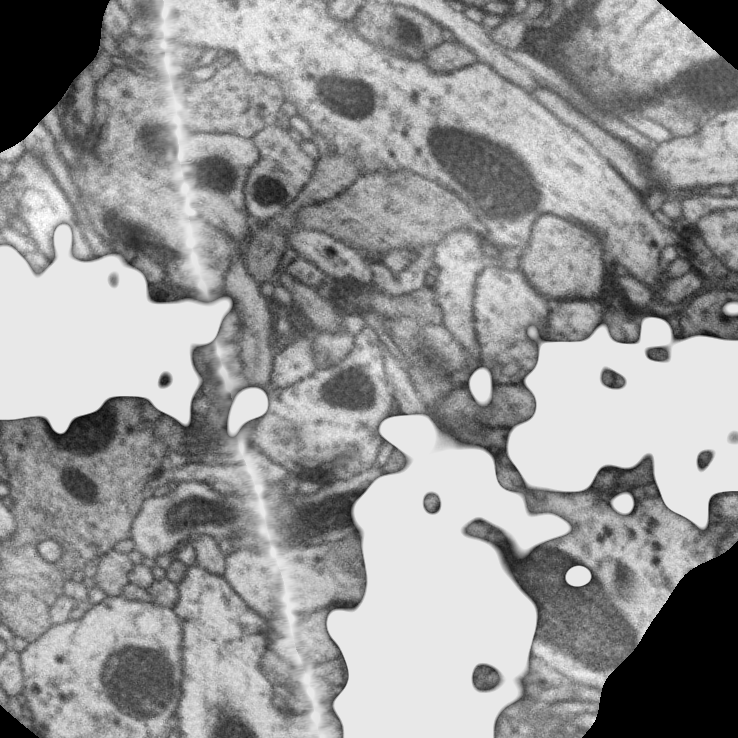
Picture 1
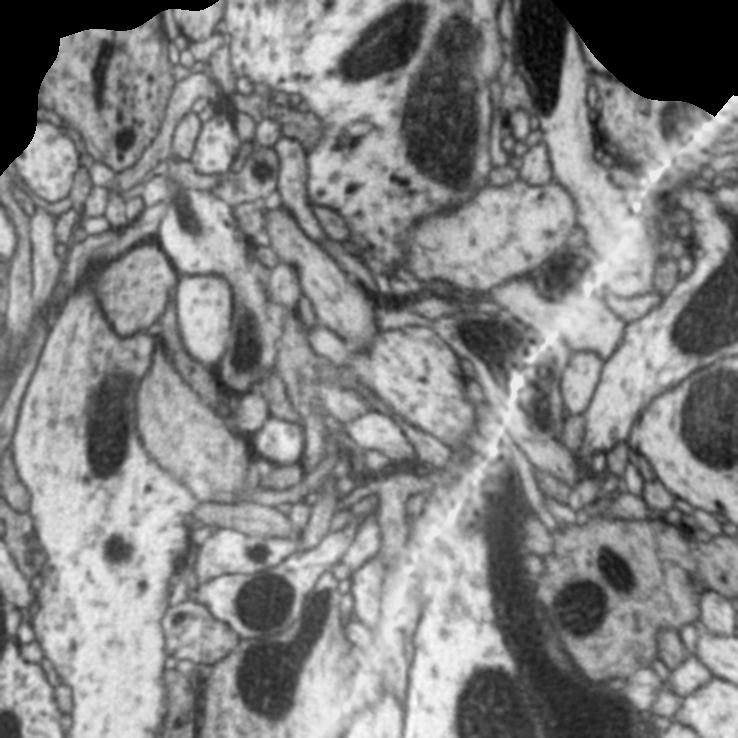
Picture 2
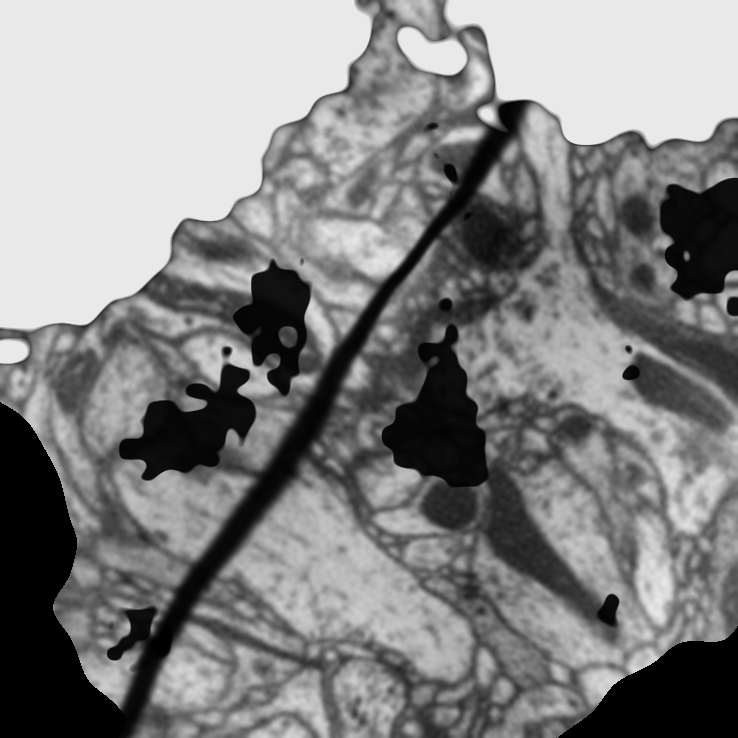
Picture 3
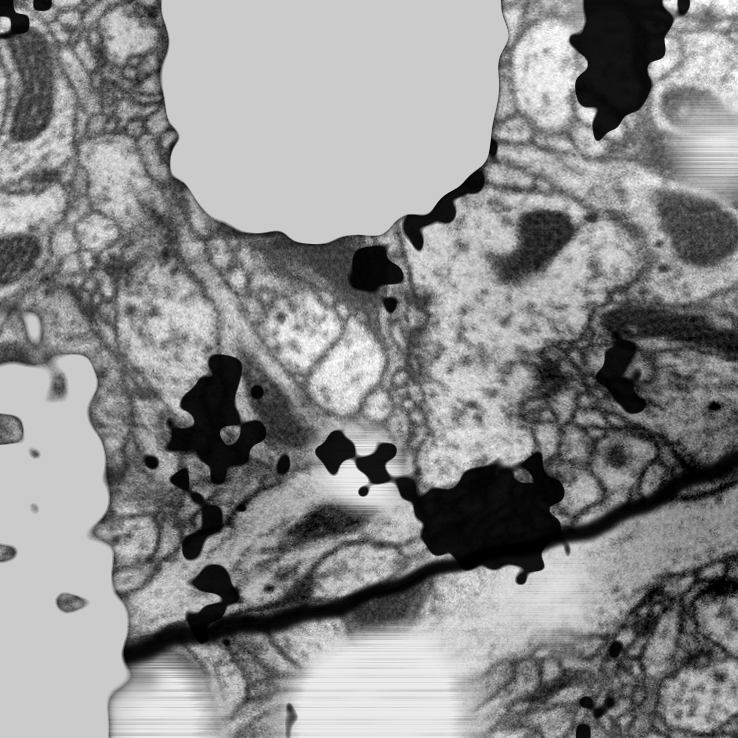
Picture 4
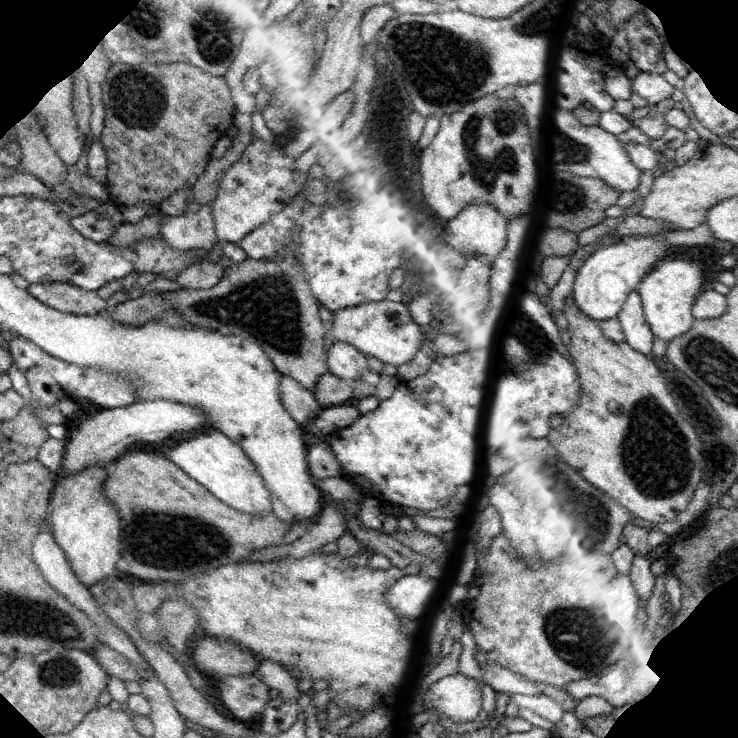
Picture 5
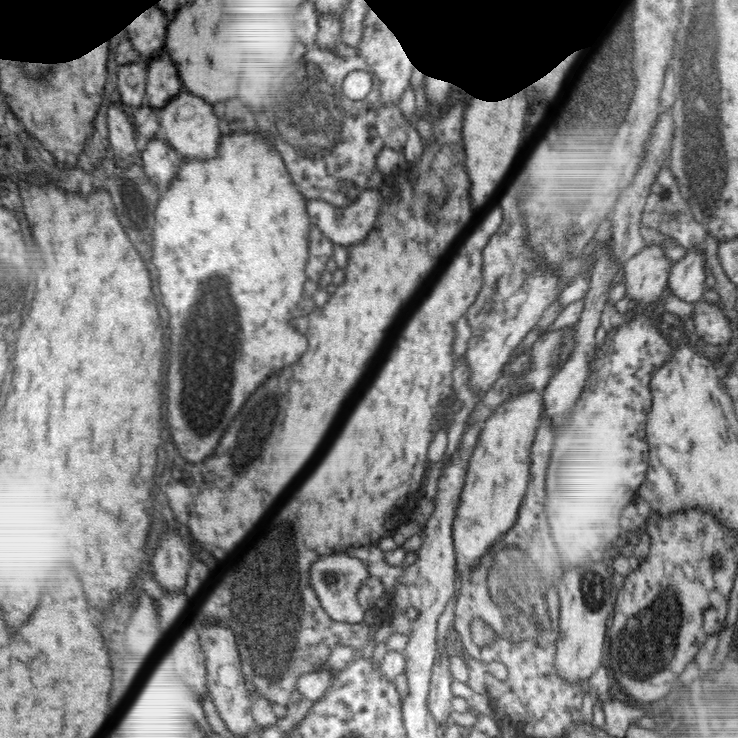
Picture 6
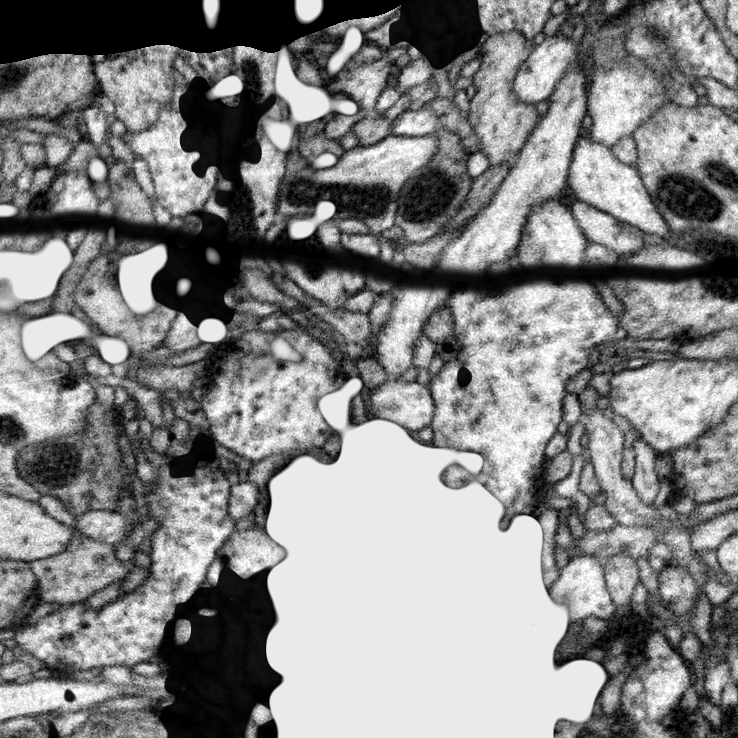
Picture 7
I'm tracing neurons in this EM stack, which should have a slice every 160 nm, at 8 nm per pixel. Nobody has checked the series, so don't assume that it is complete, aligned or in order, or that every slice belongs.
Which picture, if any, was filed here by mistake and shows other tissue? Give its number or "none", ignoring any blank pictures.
6

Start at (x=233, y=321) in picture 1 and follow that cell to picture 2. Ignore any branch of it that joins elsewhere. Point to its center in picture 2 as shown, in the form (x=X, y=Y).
(x=367, y=580)

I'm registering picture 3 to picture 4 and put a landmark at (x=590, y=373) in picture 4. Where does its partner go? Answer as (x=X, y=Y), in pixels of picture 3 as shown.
(x=515, y=452)

